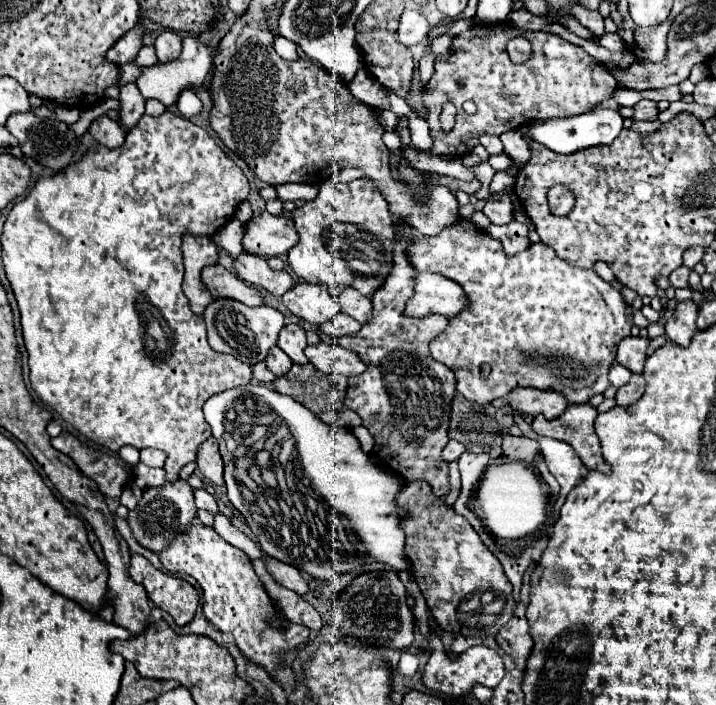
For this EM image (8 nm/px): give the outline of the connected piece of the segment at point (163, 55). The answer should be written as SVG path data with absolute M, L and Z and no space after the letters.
M161 32L155 40L155 52L159 62L169 62L179 58L181 52L181 36L175 32Z

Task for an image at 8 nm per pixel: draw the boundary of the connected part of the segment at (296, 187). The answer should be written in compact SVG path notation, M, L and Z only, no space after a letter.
M279 184L275 186L275 192L277 192L277 198L279 200L313 200L313 196L319 192L317 186L311 186L311 184Z

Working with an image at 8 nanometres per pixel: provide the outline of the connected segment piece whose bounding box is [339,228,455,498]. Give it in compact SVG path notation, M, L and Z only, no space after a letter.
M397 228L393 270L371 296L373 318L355 336L339 338L339 346L357 352L367 364L367 372L349 378L345 404L359 414L363 426L375 438L371 454L383 468L407 480L423 480L433 488L435 496L443 498L451 488L449 468L441 458L441 450L449 442L447 432L451 402L455 398L455 374L431 358L429 342L447 328L449 320L443 316L411 318L403 314L417 278L407 254L409 244L407 234Z

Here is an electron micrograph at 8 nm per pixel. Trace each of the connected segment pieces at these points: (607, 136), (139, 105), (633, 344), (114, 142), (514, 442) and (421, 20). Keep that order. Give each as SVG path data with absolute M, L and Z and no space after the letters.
M597 108L597 110L579 114L579 116L571 116L571 118L555 118L555 120L533 122L533 124L527 126L523 136L533 140L533 142L547 146L553 152L573 154L577 150L585 150L585 148L591 148L591 146L611 144L621 130L623 130L623 118L621 118L619 112L607 110L607 108Z
M135 83L119 87L119 102L121 102L121 124L125 128L133 128L145 112L145 100Z
M623 338L619 342L619 348L617 348L617 362L623 364L625 368L629 368L631 372L641 372L643 366L645 366L645 350L647 350L647 340L645 338Z
M99 116L91 122L89 134L107 148L119 148L125 142L125 130L109 116Z
M505 436L503 438L503 454L509 458L509 460L517 460L517 462L523 462L523 464L533 464L535 456L541 452L539 444L531 438L517 438L517 436Z
M407 8L407 10L405 10L405 16L401 18L397 36L399 36L399 42L401 42L401 44L413 46L413 44L425 42L429 30L431 30L431 26L429 26L427 18L425 18L421 12Z

